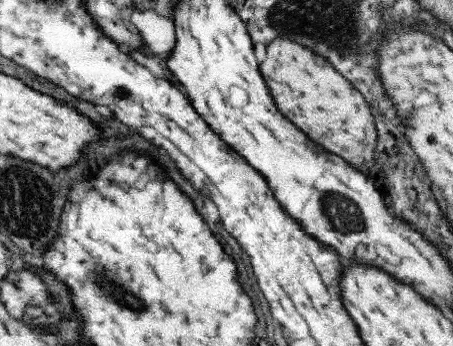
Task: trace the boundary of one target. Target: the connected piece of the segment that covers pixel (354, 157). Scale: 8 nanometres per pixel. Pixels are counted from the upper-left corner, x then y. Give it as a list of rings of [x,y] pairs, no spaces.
[[[273,40],[265,48],[265,60],[259,64],[259,72],[267,82],[277,110],[301,128],[309,140],[352,167],[372,160],[378,136],[375,136],[376,128],[369,108],[361,94],[323,58],[299,44],[291,44],[289,40]]]

